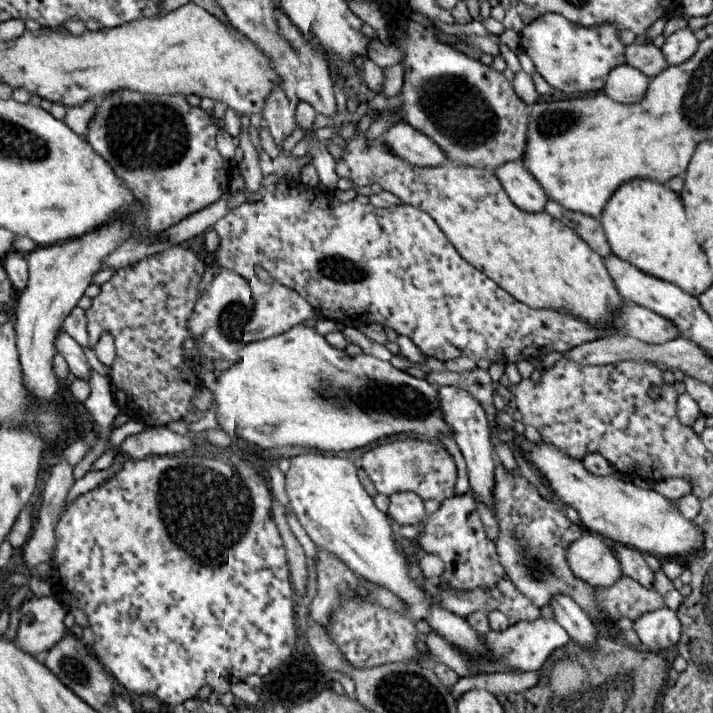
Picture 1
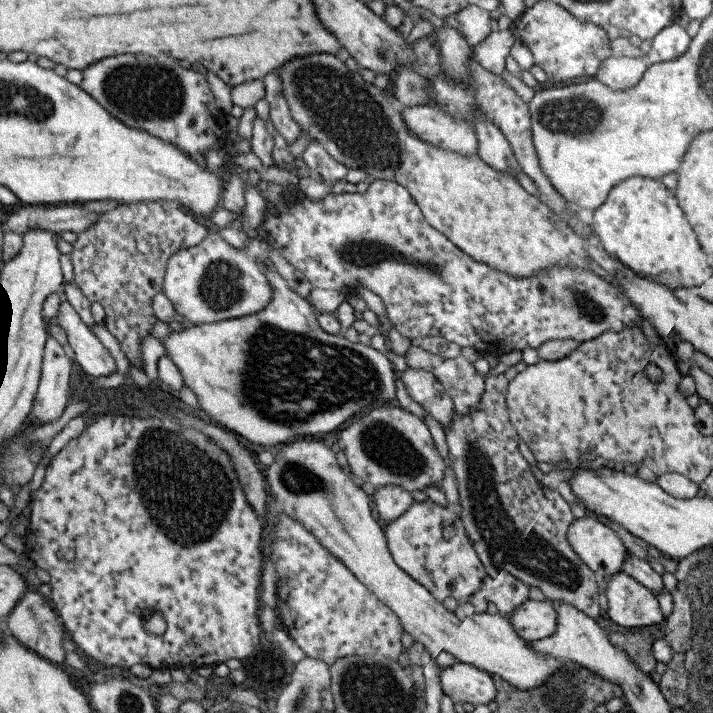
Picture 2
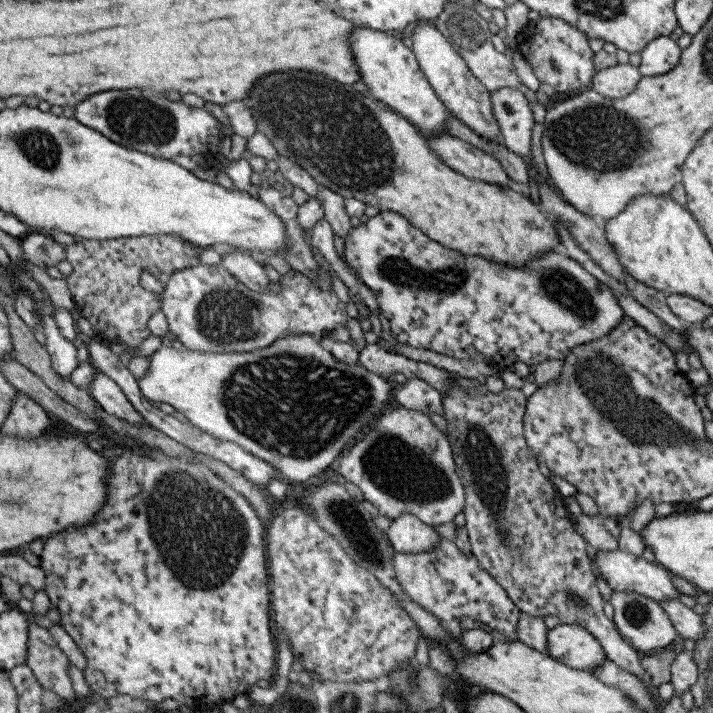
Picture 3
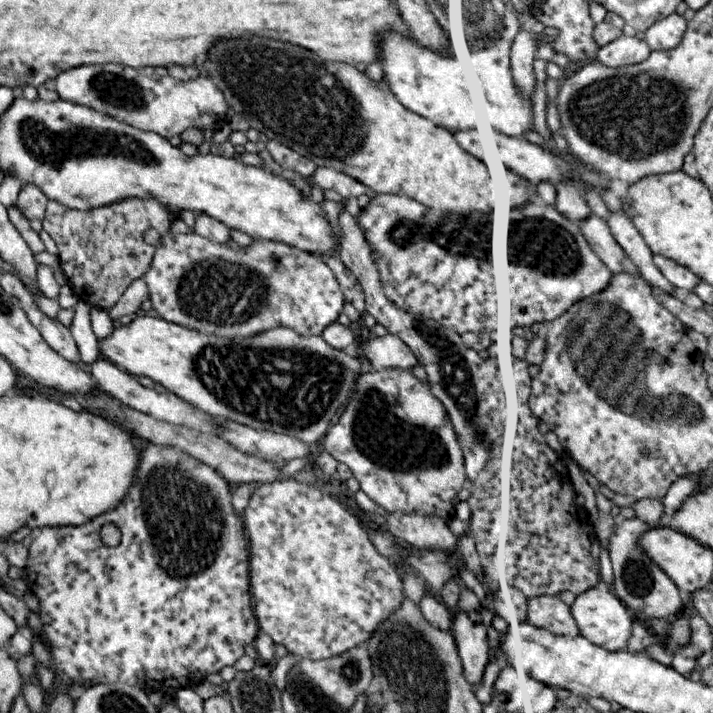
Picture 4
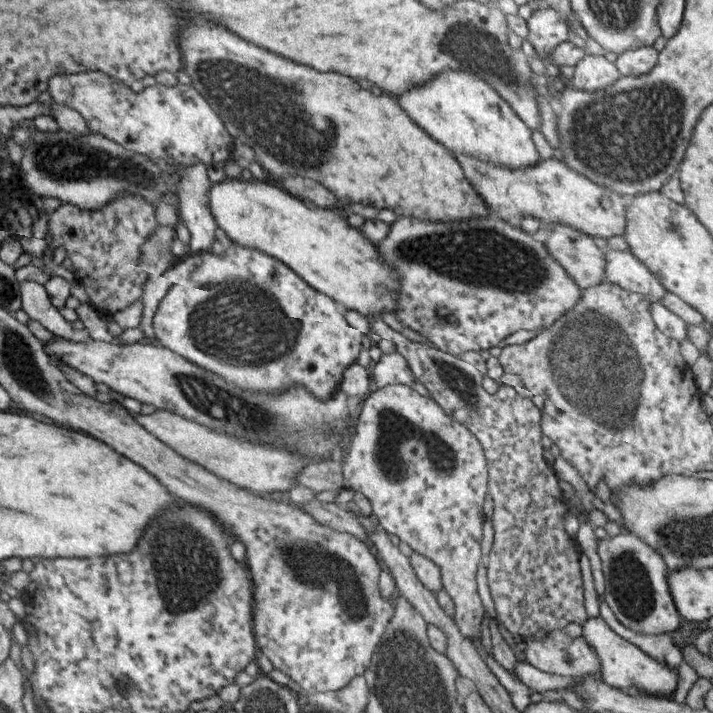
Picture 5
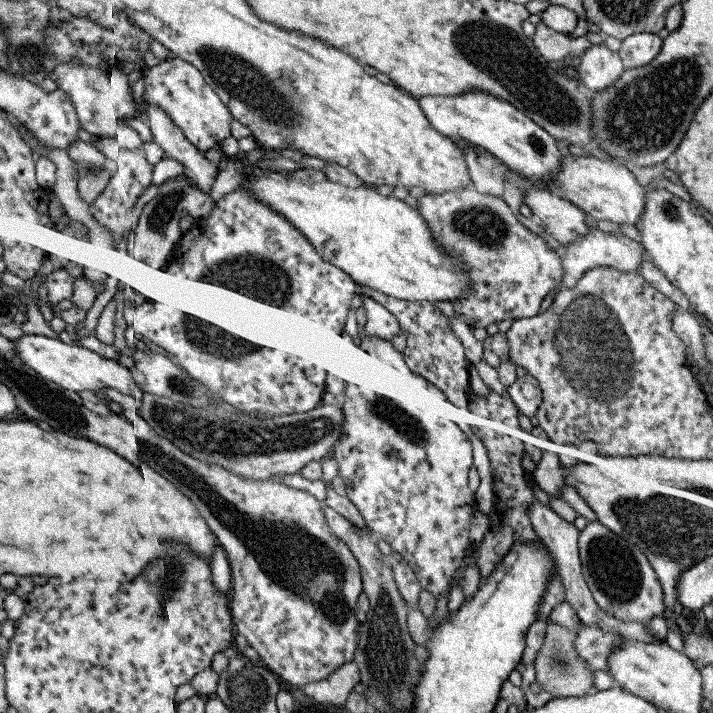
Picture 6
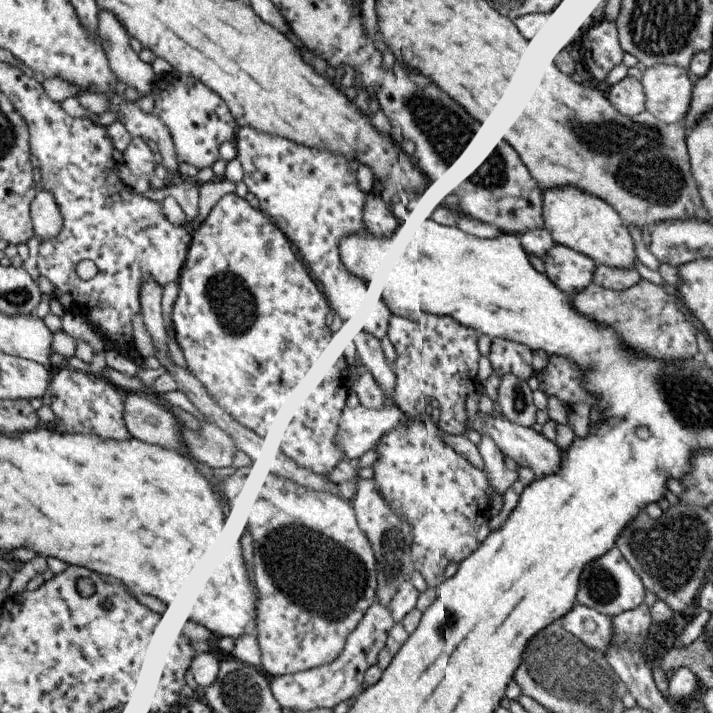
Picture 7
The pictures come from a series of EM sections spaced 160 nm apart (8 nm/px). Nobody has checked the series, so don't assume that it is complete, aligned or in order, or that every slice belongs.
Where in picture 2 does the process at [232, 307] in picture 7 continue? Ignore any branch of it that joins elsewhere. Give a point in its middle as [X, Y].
[212, 282]

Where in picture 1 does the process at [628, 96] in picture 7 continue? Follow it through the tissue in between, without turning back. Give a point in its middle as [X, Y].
[625, 84]

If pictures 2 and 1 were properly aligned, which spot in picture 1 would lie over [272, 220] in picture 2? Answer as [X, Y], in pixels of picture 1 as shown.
[281, 240]

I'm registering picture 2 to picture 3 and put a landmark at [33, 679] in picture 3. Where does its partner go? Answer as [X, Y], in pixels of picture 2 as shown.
[8, 641]

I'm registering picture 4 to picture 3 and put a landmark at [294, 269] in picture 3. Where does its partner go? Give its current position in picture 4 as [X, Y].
[286, 245]

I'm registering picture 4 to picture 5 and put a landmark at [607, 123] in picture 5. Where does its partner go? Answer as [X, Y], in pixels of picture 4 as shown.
[626, 99]

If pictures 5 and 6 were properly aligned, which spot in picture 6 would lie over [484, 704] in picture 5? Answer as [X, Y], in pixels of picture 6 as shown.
[470, 709]

